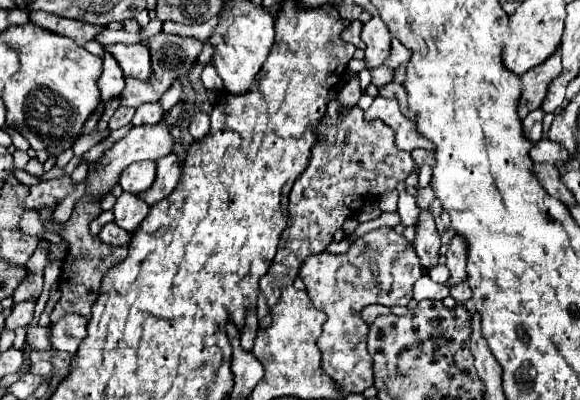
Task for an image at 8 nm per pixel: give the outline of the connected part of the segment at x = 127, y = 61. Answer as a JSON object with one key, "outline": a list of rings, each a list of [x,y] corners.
{"outline":[[[109,45],[105,51],[113,53],[117,63],[123,67],[125,77],[135,77],[139,81],[147,81],[151,77],[151,55],[143,45]]]}

